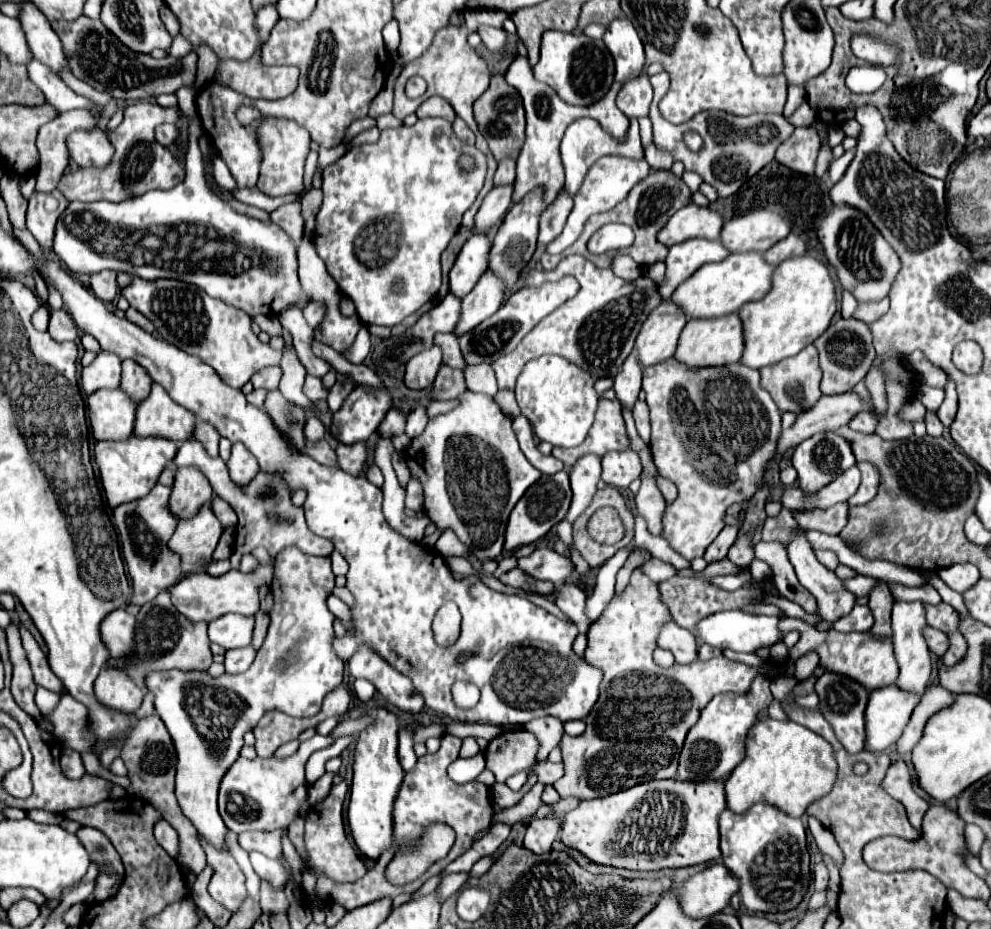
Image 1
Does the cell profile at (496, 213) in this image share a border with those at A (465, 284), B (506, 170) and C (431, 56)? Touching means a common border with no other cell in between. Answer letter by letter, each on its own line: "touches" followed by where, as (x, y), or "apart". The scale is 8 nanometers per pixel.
A: touches (480, 232)
B: touches (504, 184)
C: touches (479, 207)

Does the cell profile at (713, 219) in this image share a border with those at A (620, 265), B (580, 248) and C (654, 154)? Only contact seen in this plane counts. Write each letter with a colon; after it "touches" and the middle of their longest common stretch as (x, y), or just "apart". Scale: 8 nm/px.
A: apart
B: touches (665, 224)
C: apart

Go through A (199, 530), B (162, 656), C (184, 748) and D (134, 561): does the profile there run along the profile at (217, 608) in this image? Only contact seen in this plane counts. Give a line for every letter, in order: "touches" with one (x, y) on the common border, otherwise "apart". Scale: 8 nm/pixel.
A: touches (194, 572)
B: touches (182, 613)
C: touches (273, 577)
D: touches (175, 583)

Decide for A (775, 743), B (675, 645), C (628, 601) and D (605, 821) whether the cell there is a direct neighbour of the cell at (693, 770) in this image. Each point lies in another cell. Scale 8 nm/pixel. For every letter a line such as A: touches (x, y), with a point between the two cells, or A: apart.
A: touches (745, 746)
B: apart
C: touches (705, 707)
D: touches (699, 780)

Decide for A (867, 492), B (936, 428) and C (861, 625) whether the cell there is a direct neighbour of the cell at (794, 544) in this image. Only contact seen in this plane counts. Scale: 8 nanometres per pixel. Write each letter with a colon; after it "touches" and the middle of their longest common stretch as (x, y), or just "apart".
A: apart
B: apart
C: touches (844, 615)

